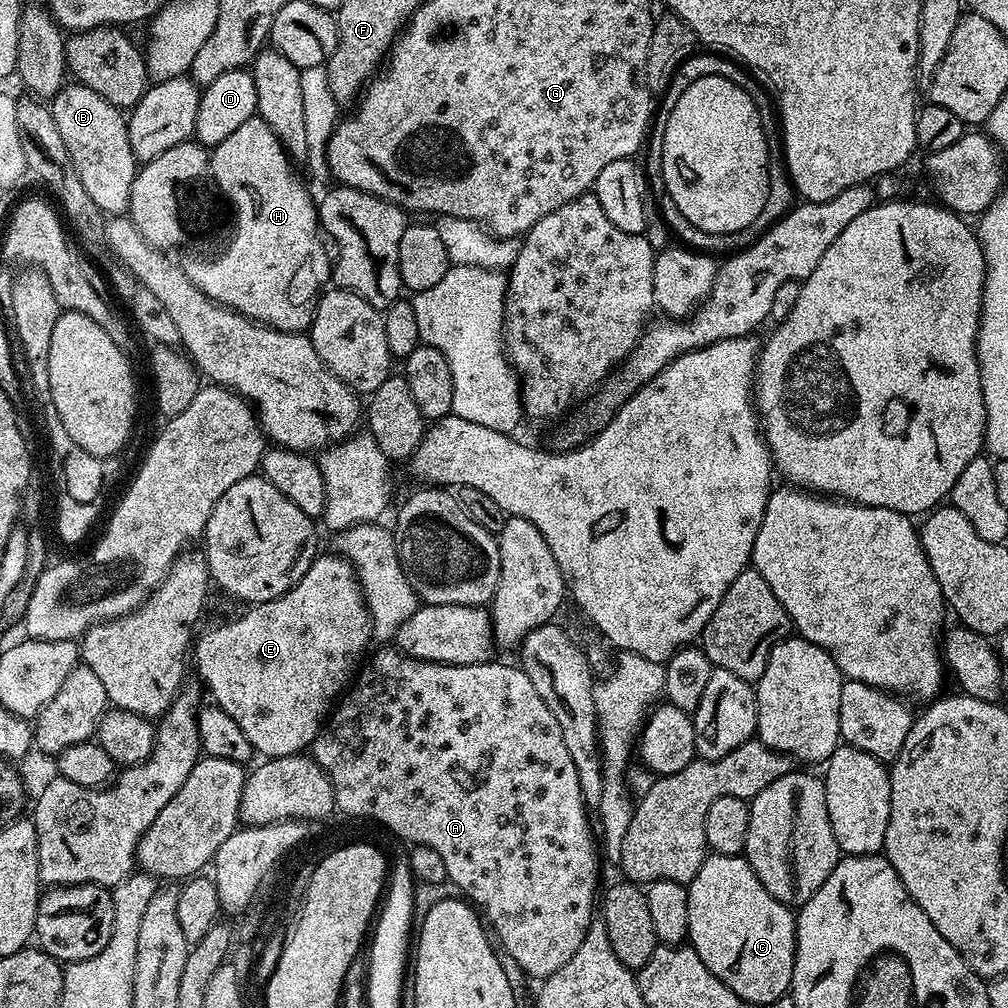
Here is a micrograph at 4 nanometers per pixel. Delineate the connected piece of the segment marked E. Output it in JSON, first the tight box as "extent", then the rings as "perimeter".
{"extent":[194,554,373,757],"perimeter":[[[339,554],[331,555],[317,555],[310,566],[310,570],[306,570],[306,574],[302,574],[300,581],[286,594],[282,594],[265,604],[251,605],[247,610],[244,610],[248,612],[242,613],[237,620],[228,620],[225,624],[216,624],[213,628],[206,629],[204,633],[201,631],[195,637],[194,656],[196,652],[196,672],[200,675],[198,677],[199,683],[206,689],[207,695],[209,692],[216,699],[213,700],[215,707],[221,708],[226,714],[230,714],[230,718],[234,718],[234,722],[238,722],[238,726],[242,726],[242,734],[246,734],[246,738],[259,755],[261,752],[261,757],[298,756],[305,750],[311,749],[312,743],[316,741],[316,735],[323,728],[324,721],[337,703],[338,697],[349,687],[354,673],[361,667],[362,661],[369,651],[368,643],[373,643],[372,619],[368,613],[368,608],[364,605],[364,595],[360,593],[360,581],[356,578],[356,571],[352,568],[352,563],[345,560],[343,556]]]}

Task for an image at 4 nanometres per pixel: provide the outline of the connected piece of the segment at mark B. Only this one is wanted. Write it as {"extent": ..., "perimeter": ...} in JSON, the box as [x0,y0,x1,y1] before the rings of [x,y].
{"extent":[50,82,138,214],"perimeter":[[[79,82],[65,83],[59,94],[52,97],[50,109],[66,144],[70,162],[87,194],[104,214],[127,213],[138,161],[134,158],[134,150],[130,150],[125,113]]]}

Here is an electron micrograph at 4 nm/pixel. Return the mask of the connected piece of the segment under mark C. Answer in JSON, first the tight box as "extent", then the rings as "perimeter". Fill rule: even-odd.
{"extent":[686,855,796,1006],"perimeter":[[[743,855],[705,856],[698,874],[686,886],[688,905],[690,906],[690,926],[687,943],[702,958],[702,962],[722,983],[738,998],[750,1002],[753,1006],[771,1006],[778,998],[789,995],[794,974],[796,957],[796,918],[793,909],[778,902],[758,882],[758,874],[748,865]]]}

